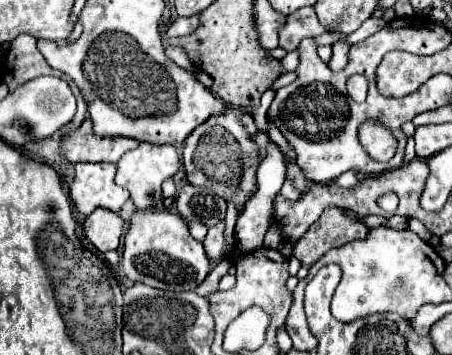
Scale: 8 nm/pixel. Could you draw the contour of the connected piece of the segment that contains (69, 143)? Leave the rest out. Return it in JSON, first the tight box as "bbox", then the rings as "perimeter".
{"bbox":[61,120,139,164],"perimeter":[[[91,120],[65,134],[61,138],[61,158],[67,162],[111,162],[117,164],[119,158],[135,148],[139,142],[131,138],[99,138],[91,130]]]}

